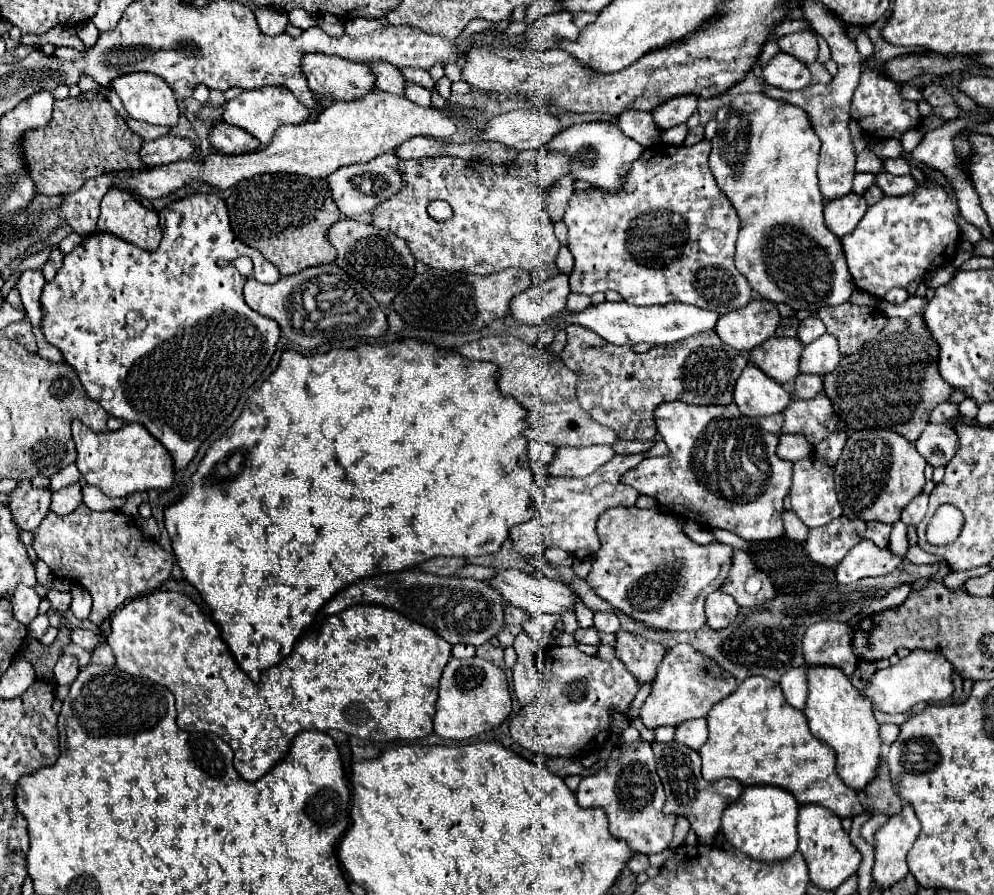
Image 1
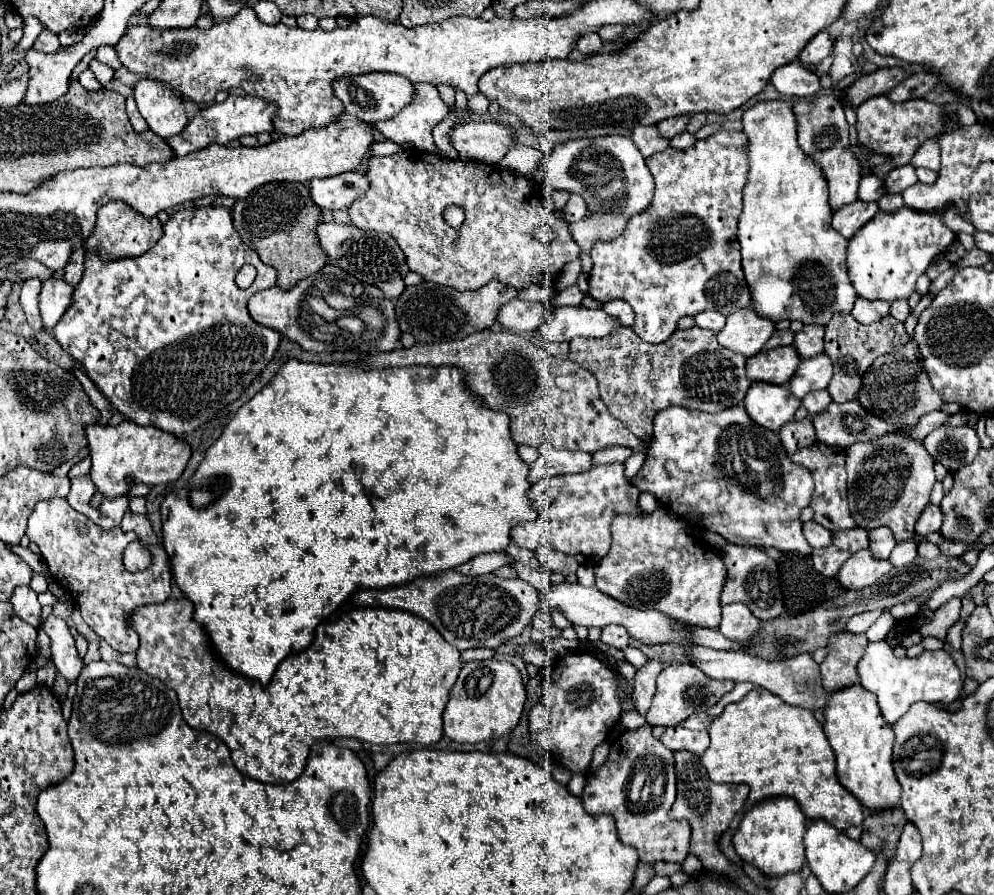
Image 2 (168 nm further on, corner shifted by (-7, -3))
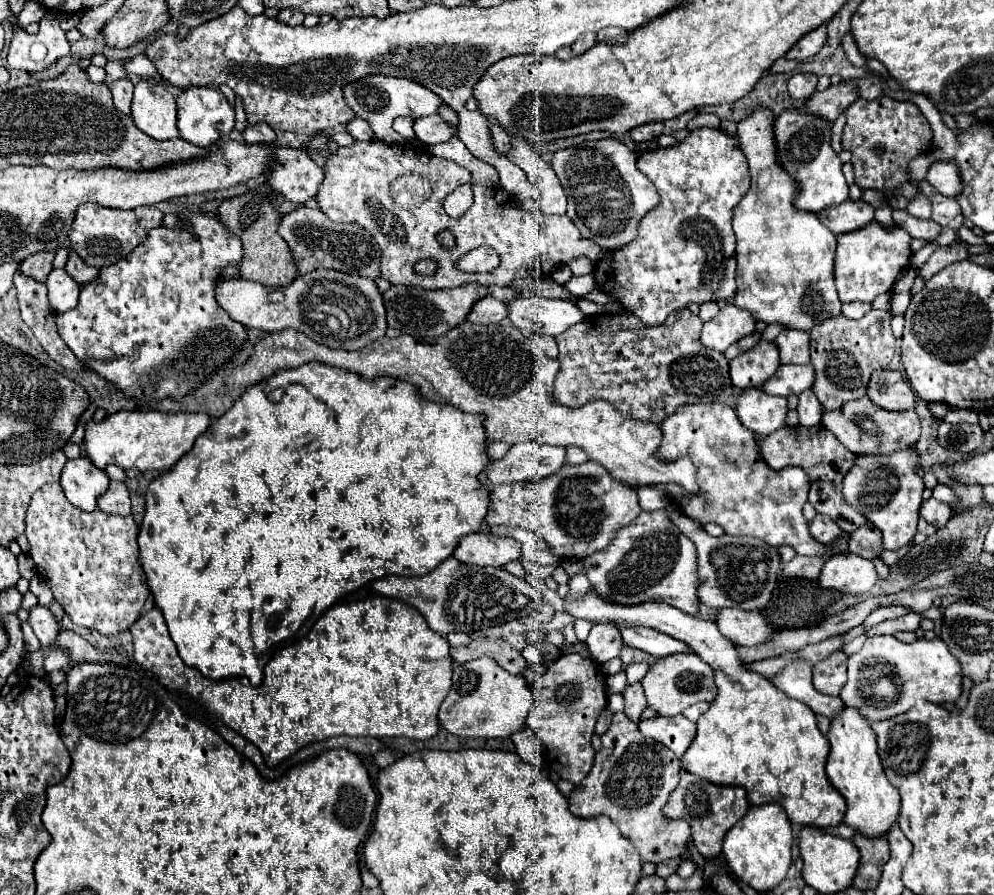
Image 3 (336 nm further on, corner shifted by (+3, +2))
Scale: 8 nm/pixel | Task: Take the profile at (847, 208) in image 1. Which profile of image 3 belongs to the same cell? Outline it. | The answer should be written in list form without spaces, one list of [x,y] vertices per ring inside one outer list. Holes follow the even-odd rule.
[[[843,201],[841,205],[833,205],[829,209],[823,209],[821,213],[817,213],[817,217],[821,219],[821,223],[831,229],[835,235],[839,233],[851,233],[857,231],[865,225],[869,225],[873,221],[873,207],[859,201]]]

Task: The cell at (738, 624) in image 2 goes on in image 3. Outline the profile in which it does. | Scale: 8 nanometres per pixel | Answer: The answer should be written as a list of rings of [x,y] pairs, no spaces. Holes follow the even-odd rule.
[[[721,609],[717,617],[717,625],[721,633],[731,639],[735,645],[757,647],[773,639],[777,629],[765,621],[759,611],[743,611],[743,609]]]

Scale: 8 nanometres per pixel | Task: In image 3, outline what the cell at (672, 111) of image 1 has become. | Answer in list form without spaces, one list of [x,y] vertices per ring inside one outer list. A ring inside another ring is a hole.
[[[647,123],[647,125],[641,125],[633,131],[629,131],[629,137],[635,143],[643,143],[643,141],[657,139],[661,133],[663,133],[663,123]]]

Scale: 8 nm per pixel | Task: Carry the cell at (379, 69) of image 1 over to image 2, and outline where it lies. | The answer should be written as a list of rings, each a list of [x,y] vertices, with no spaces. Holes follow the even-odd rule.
[[[413,84],[415,96],[409,106],[405,106],[395,118],[377,122],[375,128],[393,142],[411,142],[415,148],[437,152],[433,144],[431,130],[435,124],[443,122],[449,114],[449,106],[441,100],[437,86]]]

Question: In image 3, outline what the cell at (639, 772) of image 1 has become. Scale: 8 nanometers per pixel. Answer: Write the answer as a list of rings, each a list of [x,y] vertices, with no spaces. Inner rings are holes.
[[[621,711],[613,715],[611,727],[601,735],[601,741],[603,747],[595,755],[591,773],[569,797],[569,811],[583,819],[597,815],[613,819],[621,833],[637,847],[643,861],[663,863],[681,857],[691,843],[691,827],[687,821],[673,821],[661,813],[669,795],[679,785],[681,761],[665,745],[641,735],[637,723],[629,721]]]

